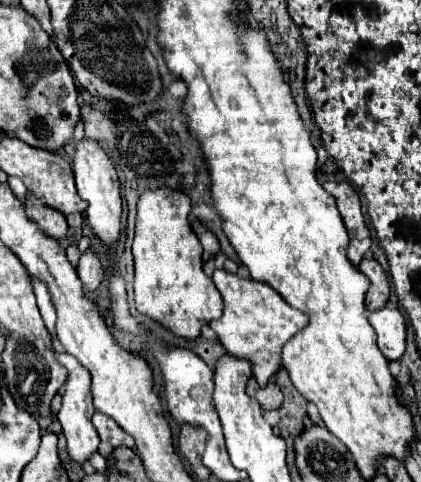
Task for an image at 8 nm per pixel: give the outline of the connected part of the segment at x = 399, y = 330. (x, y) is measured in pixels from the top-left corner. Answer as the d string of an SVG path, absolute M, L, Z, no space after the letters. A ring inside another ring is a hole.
M381 308L369 314L377 332L377 346L387 360L399 360L405 352L405 318L397 308Z

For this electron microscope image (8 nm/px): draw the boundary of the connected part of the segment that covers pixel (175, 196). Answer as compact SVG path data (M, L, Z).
M145 190L137 200L133 240L135 258L135 308L161 322L175 336L197 338L201 326L223 312L215 284L203 272L201 244L189 226L189 196L179 190Z

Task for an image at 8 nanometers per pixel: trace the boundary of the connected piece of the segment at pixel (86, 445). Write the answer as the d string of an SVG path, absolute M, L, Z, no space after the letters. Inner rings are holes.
M55 352L55 358L59 364L63 364L67 368L67 380L65 380L65 392L63 392L63 406L57 414L57 420L61 422L61 428L63 428L63 434L67 438L67 452L73 460L77 462L85 462L93 452L97 452L97 446L99 446L99 436L97 436L97 430L93 428L91 424L91 416L95 412L95 406L93 406L93 400L91 400L91 392L89 392L89 386L91 386L91 376L89 372L69 354L59 354Z

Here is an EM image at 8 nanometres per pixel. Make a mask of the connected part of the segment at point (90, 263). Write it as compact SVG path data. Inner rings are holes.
M87 250L81 256L79 266L77 266L77 274L83 282L85 292L95 292L97 290L97 286L103 280L103 264L101 264L101 260L97 258L97 254L93 250Z

